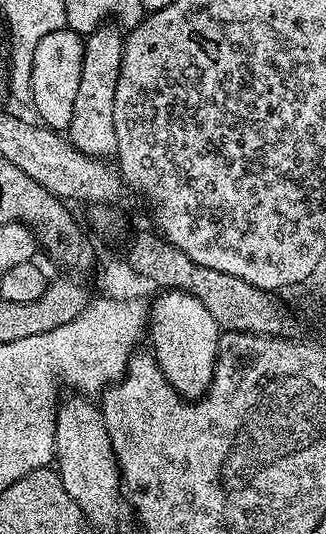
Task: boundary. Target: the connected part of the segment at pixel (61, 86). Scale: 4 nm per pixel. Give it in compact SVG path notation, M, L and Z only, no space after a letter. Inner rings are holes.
M65 27L52 31L40 39L32 58L32 109L38 112L37 120L55 131L69 130L72 123L72 106L76 103L76 90L80 87L80 67L84 63L84 41L73 29Z

